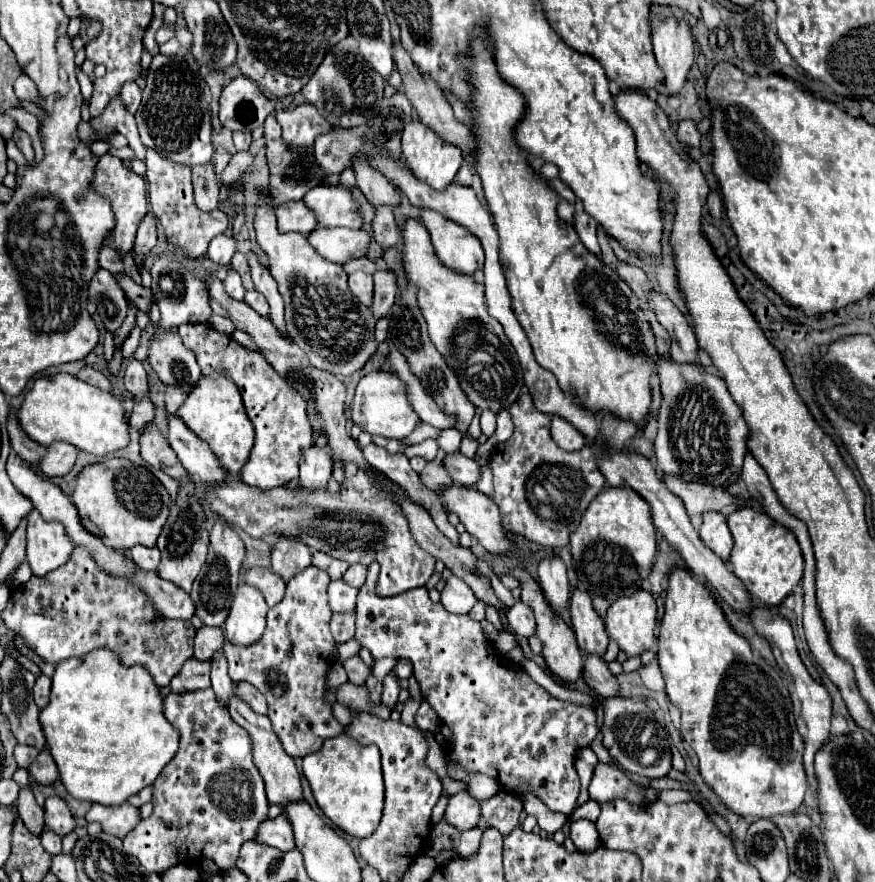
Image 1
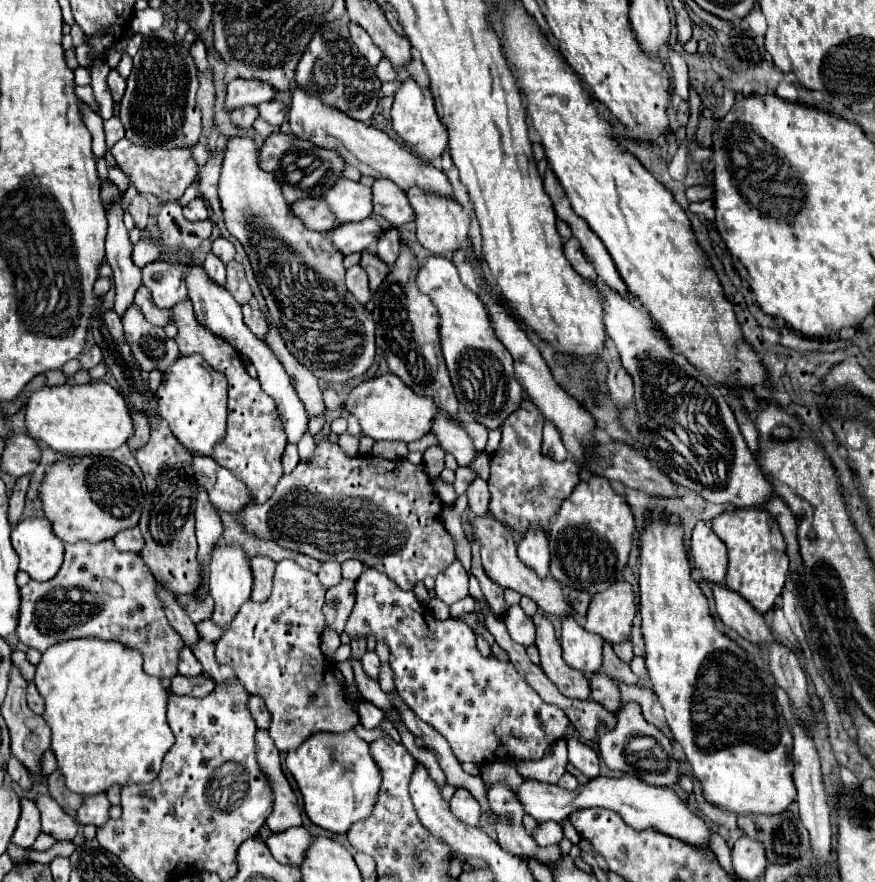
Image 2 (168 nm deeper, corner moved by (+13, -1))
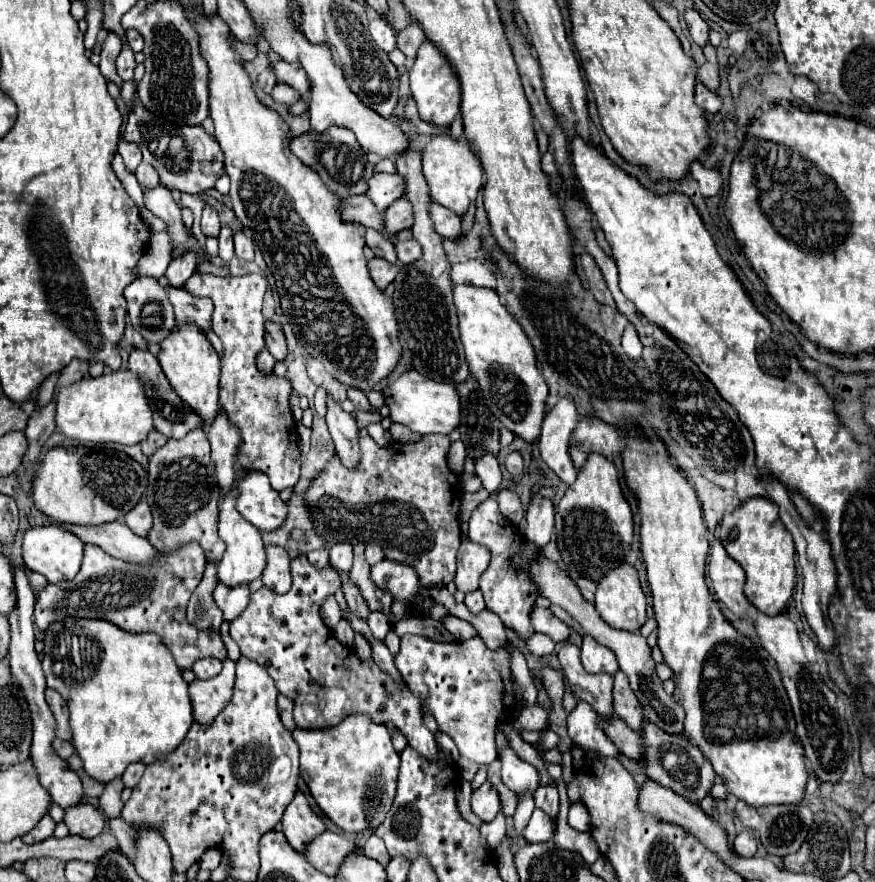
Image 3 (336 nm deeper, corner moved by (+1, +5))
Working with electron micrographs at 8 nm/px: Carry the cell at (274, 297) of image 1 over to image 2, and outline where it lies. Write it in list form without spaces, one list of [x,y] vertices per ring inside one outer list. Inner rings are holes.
[[[270,327],[268,331],[268,337],[266,337],[266,345],[274,351],[274,355],[278,357],[278,361],[284,365],[300,401],[304,403],[306,407],[306,413],[308,417],[320,417],[326,407],[324,407],[324,401],[322,401],[322,391],[318,387],[318,379],[308,373],[308,369],[304,369],[294,357],[292,353],[286,349],[280,333],[276,327]]]

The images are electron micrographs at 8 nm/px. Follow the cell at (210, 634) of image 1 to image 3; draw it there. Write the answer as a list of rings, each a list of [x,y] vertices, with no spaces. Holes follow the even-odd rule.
[[[202,657],[194,663],[192,671],[198,679],[210,679],[222,671],[222,661],[216,657]]]

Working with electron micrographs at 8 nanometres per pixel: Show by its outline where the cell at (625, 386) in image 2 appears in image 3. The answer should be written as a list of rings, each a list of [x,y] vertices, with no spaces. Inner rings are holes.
[[[632,325],[626,327],[624,335],[622,335],[622,349],[626,351],[626,355],[632,359],[632,361],[638,361],[640,355],[642,355],[642,343],[636,335],[636,329]]]

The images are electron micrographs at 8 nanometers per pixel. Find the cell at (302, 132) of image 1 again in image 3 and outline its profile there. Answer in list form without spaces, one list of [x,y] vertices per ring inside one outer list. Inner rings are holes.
[[[278,83],[274,89],[272,89],[272,99],[276,103],[284,103],[284,105],[294,105],[300,101],[300,95],[296,91],[292,91],[288,85],[282,85]]]

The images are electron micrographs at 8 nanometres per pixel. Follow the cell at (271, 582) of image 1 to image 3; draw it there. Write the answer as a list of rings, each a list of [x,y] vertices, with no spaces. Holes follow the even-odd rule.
[[[268,545],[266,555],[268,555],[268,565],[262,575],[264,585],[278,595],[288,593],[292,585],[292,577],[290,577],[290,557],[286,549],[278,545]]]

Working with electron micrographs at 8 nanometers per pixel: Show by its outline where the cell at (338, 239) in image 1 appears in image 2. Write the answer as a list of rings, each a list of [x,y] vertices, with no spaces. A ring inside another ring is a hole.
[[[368,217],[358,223],[342,223],[336,229],[328,231],[334,245],[344,253],[360,253],[376,243],[376,239],[382,235],[382,227],[374,217]]]

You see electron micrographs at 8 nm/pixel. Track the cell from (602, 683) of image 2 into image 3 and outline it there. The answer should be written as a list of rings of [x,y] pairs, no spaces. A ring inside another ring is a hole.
[[[622,671],[614,675],[612,697],[614,697],[614,713],[626,723],[632,723],[636,731],[640,731],[640,723],[644,723],[644,711],[628,685],[628,677]]]

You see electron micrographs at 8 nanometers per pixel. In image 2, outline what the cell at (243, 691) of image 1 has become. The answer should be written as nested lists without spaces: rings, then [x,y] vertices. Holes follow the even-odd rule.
[[[252,695],[248,707],[250,707],[250,711],[252,711],[252,715],[254,715],[256,723],[258,723],[258,729],[268,731],[268,725],[270,725],[270,713],[268,713],[268,709],[266,709],[266,705],[264,705],[264,699],[262,699],[260,695]]]

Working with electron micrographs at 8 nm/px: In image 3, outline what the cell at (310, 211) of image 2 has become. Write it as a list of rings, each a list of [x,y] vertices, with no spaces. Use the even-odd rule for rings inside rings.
[[[352,195],[352,197],[340,199],[338,211],[344,223],[360,223],[364,227],[372,227],[384,233],[382,231],[384,217],[380,211],[376,211],[376,207],[372,207],[372,201],[366,195]]]

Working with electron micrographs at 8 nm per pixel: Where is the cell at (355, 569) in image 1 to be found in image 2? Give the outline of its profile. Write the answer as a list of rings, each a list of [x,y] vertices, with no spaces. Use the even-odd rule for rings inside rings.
[[[348,559],[348,561],[342,563],[342,575],[346,579],[356,579],[356,577],[360,577],[362,571],[364,571],[364,565],[356,559]]]

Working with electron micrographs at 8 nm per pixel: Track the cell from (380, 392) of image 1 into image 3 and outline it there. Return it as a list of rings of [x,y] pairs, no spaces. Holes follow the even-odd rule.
[[[406,371],[400,375],[388,389],[390,393],[390,419],[394,423],[402,423],[418,435],[448,435],[460,423],[460,403],[456,403],[454,385],[436,383],[420,375],[418,371]]]

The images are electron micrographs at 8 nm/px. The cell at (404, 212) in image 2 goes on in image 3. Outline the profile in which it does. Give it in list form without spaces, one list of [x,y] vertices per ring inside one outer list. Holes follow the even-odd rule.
[[[430,203],[430,219],[434,223],[434,229],[442,235],[442,237],[448,237],[448,239],[458,239],[462,235],[462,229],[460,229],[460,217],[458,215],[452,215],[452,211],[440,207],[438,203]]]

